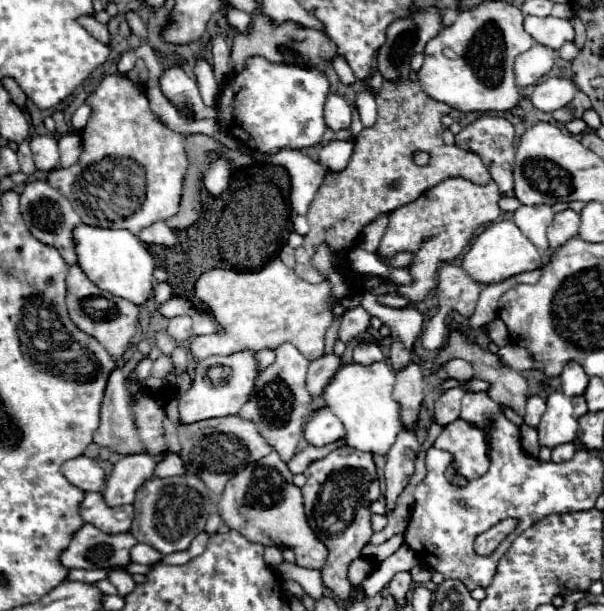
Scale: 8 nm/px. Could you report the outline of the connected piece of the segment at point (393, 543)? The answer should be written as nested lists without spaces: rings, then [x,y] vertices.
[[[396,535],[396,537],[392,537],[390,541],[386,541],[386,543],[382,543],[382,545],[372,545],[372,543],[368,543],[368,545],[362,549],[362,557],[372,559],[374,563],[382,563],[386,557],[390,557],[390,555],[400,547],[400,543],[402,543],[402,535]]]

